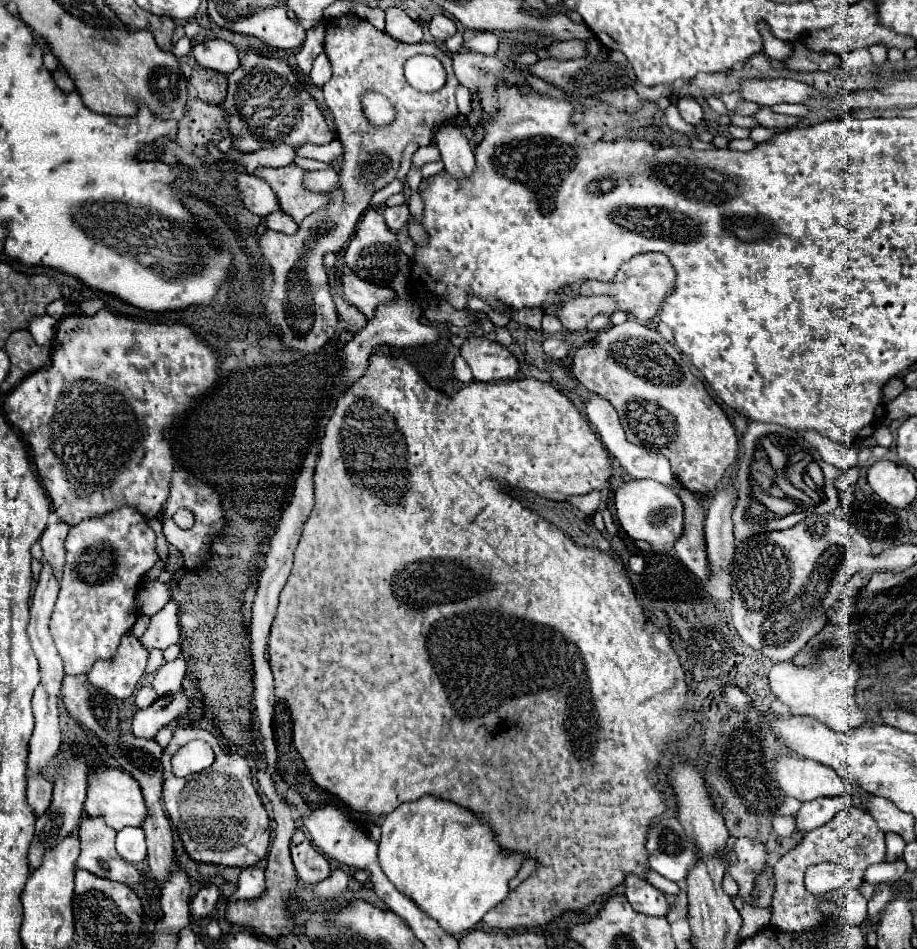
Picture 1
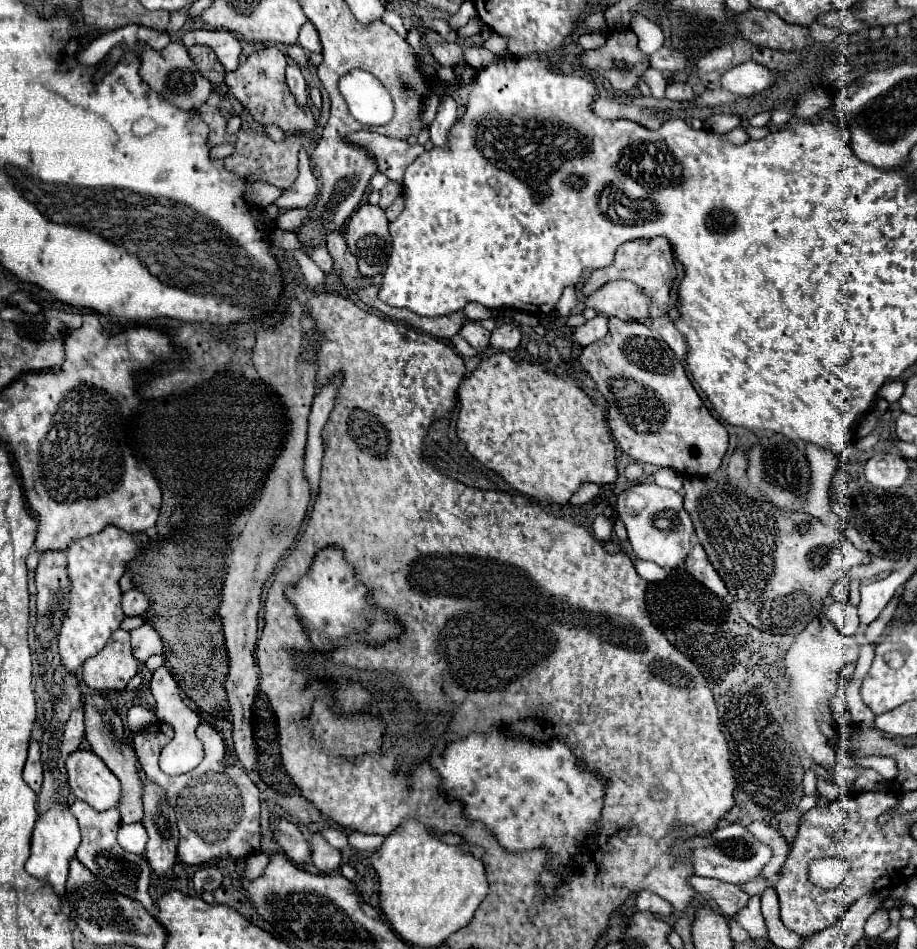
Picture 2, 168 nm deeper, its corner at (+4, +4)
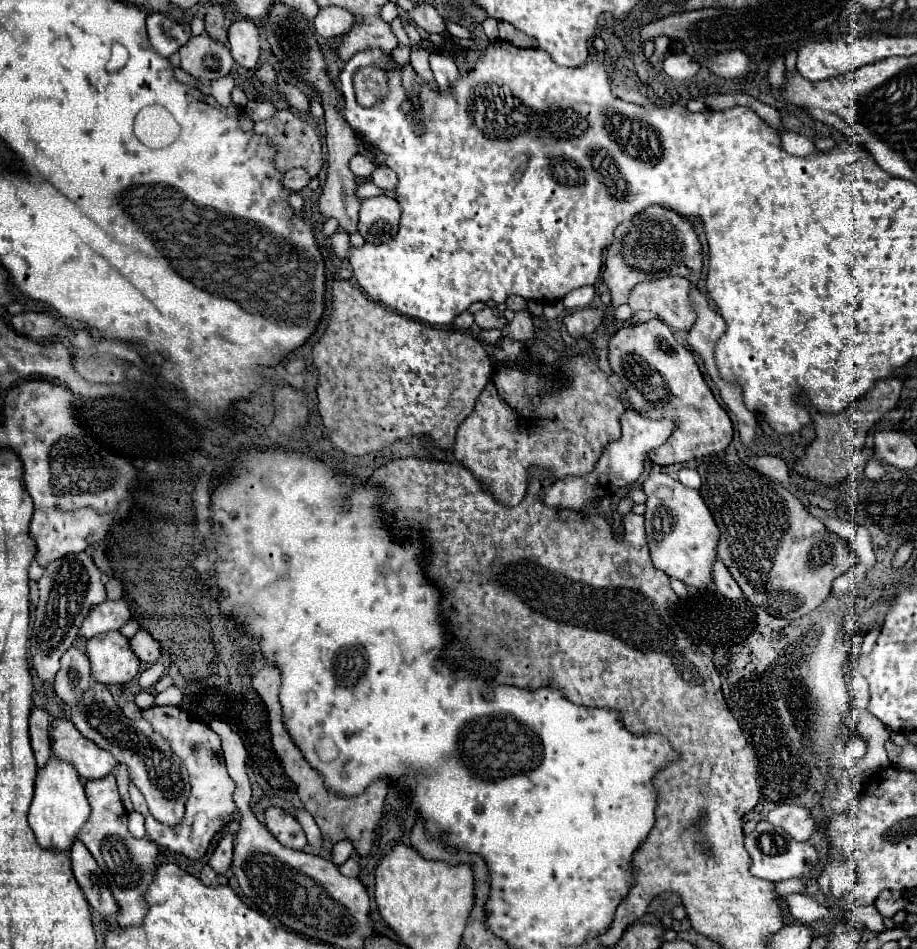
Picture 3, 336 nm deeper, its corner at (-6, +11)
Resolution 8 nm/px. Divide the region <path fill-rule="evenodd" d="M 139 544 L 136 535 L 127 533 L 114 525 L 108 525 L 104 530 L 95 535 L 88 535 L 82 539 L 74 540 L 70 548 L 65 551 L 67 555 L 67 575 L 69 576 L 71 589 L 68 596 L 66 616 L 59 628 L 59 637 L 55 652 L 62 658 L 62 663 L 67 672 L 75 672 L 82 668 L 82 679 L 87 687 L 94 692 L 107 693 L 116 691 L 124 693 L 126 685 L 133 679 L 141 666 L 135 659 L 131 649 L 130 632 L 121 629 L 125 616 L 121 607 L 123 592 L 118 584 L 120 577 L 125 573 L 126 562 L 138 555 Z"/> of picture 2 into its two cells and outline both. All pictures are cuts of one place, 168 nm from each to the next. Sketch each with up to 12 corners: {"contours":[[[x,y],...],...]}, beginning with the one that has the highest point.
{"contours":[[[108,525],[65,551],[71,589],[55,652],[74,673],[125,616],[136,535]],[[117,629],[81,668],[94,692],[124,693],[141,671]]]}

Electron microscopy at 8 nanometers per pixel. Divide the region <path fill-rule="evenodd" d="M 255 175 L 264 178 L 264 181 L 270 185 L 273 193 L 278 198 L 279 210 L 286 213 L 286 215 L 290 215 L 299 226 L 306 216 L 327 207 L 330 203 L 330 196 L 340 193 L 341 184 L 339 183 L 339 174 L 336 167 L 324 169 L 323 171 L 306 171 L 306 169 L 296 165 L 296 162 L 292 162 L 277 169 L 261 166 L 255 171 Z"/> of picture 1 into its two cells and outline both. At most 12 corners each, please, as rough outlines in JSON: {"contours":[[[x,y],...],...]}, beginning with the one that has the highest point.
{"contours":[[[292,162],[259,167],[278,198],[280,211],[297,225],[330,203],[310,190],[307,171]],[[336,167],[308,170],[310,190],[334,196],[340,193]]]}

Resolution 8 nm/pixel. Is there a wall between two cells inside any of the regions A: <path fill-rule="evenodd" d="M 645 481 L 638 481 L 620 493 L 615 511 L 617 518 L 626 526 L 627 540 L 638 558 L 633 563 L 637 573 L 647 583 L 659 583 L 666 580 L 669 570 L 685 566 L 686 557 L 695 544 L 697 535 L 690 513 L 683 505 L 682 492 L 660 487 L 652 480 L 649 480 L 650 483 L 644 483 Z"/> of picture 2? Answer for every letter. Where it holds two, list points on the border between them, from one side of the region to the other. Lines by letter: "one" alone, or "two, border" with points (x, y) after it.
A: two, border (638, 559), (652, 560), (667, 571)

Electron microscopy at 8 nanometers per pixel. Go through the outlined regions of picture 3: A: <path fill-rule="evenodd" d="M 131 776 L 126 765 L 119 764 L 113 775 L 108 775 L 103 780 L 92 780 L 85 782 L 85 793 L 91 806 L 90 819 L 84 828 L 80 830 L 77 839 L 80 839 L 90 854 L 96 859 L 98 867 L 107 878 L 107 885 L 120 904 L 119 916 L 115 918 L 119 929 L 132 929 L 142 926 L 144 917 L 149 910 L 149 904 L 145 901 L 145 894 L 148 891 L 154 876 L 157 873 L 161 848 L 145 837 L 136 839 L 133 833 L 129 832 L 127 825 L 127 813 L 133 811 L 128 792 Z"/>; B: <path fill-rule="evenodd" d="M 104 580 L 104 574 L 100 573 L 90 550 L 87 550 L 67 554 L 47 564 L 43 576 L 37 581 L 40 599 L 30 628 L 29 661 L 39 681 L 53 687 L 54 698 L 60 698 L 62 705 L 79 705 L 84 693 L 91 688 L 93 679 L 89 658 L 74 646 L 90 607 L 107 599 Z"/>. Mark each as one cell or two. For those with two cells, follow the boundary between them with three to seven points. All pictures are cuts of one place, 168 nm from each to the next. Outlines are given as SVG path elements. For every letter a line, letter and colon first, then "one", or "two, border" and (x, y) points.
A: two, border (114, 775), (120, 801), (127, 812)
B: two, border (73, 647), (70, 647), (59, 659), (60, 665), (52, 686)

